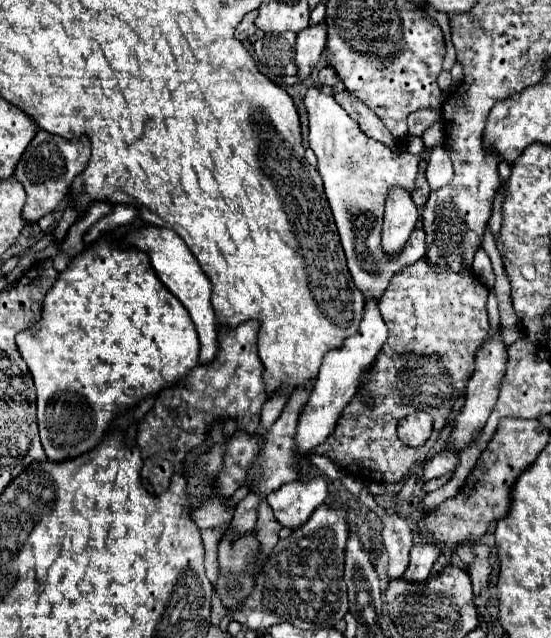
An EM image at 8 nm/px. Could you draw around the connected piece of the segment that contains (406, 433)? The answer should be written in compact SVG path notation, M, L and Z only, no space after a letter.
M414 412L398 422L398 438L407 446L423 445L433 431L433 419L426 412Z

